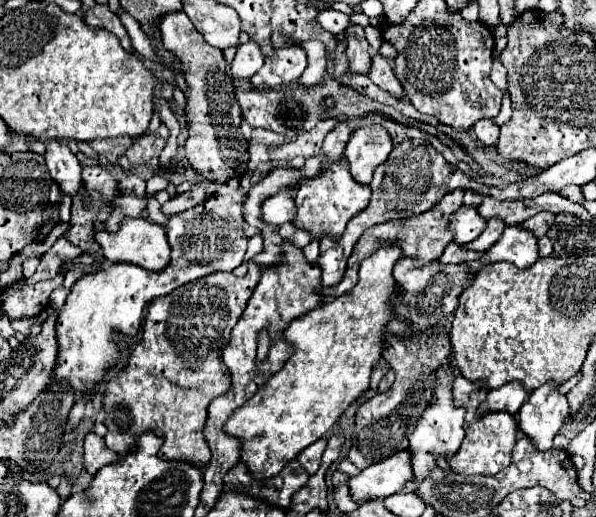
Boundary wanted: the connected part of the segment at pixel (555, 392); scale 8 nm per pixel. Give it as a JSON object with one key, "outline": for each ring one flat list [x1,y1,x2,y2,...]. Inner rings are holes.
{"outline":[[554,381,544,383,522,405,516,415,520,431,532,439,536,449,550,449,552,439,558,429,570,419,570,405,564,393,560,393,560,385]]}

